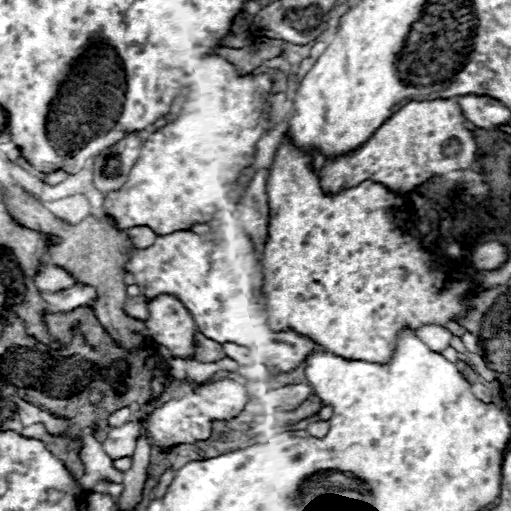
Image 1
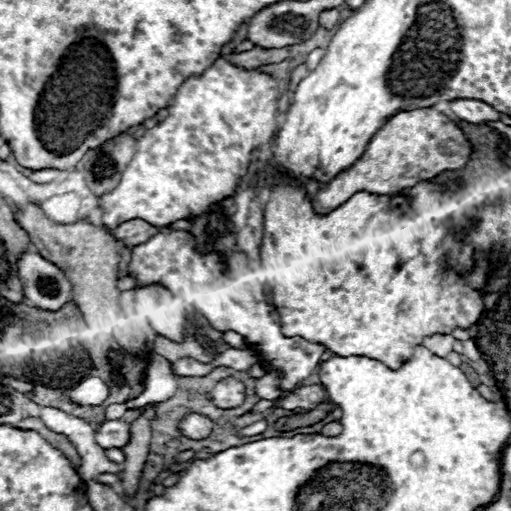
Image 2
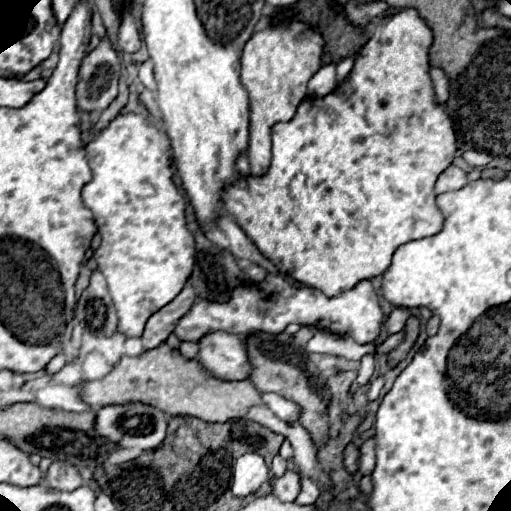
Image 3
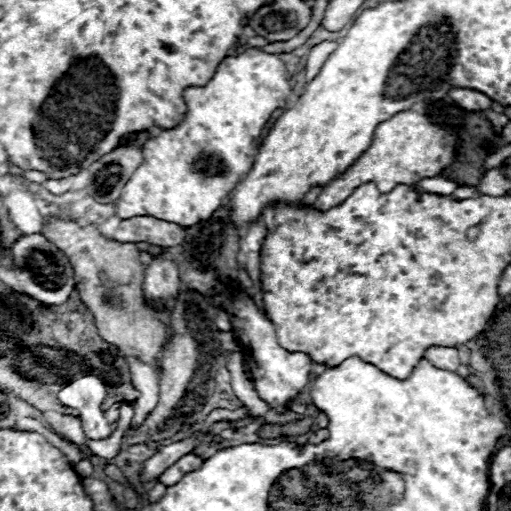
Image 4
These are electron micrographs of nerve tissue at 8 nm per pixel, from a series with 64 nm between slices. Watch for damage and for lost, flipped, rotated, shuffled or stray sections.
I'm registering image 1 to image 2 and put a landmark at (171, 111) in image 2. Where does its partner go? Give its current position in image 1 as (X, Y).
(178, 118)

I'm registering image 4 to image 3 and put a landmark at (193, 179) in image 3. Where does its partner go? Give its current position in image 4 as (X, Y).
(272, 158)

